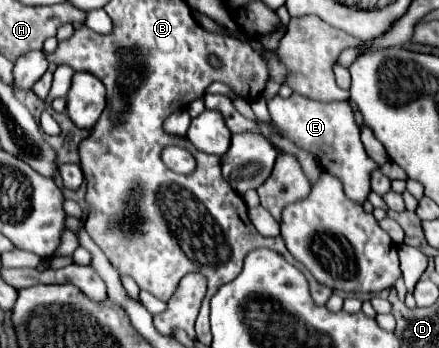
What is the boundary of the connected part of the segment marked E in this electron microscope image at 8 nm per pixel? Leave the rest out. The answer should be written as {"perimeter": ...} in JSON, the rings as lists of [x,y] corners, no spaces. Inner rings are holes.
{"perimeter":[[[293,93],[289,99],[283,99],[279,95],[267,99],[267,109],[269,109],[271,121],[285,133],[287,139],[307,149],[309,153],[313,153],[327,173],[343,181],[343,189],[349,199],[357,203],[365,203],[371,191],[369,177],[371,177],[371,171],[377,169],[377,165],[365,153],[365,147],[359,139],[359,127],[355,123],[349,101],[321,103],[321,101],[307,99],[299,93]]]}

